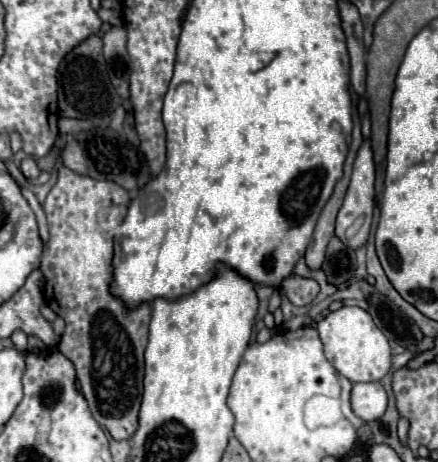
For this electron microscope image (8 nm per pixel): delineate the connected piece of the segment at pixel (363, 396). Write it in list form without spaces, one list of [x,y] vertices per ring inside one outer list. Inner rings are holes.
[[[354,383],[352,387],[352,411],[366,423],[376,421],[386,411],[386,391],[380,383]]]

